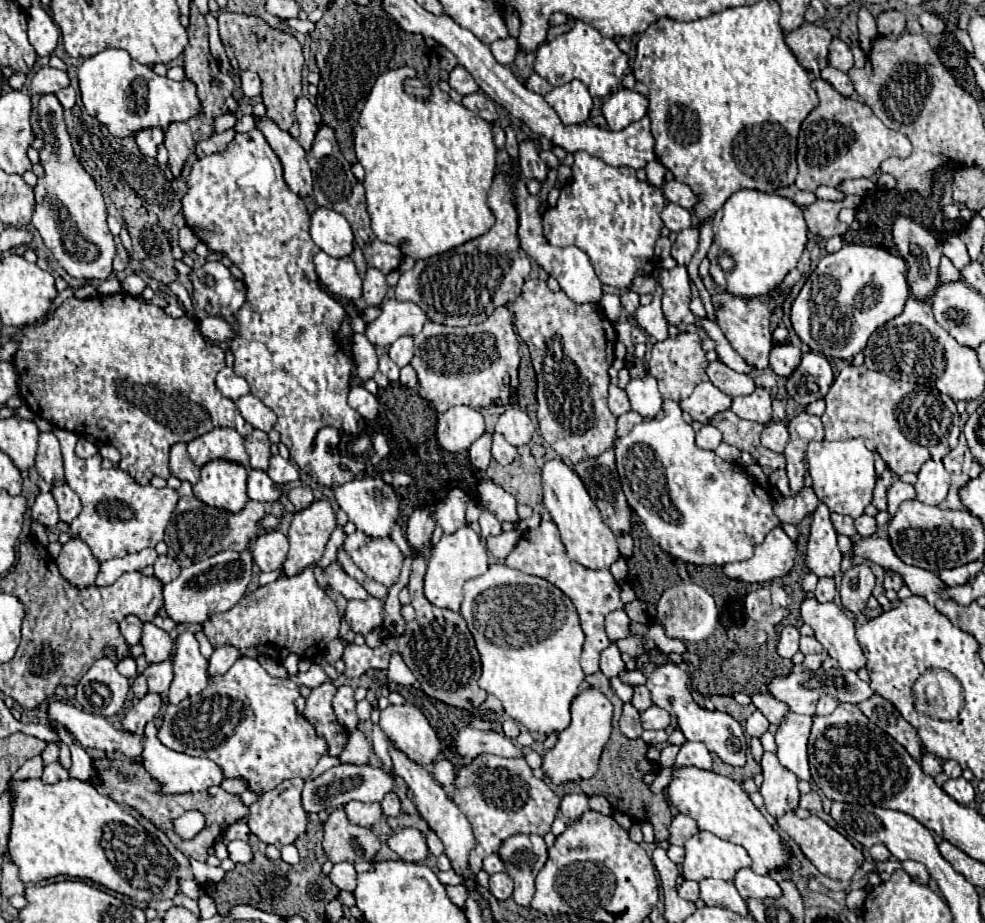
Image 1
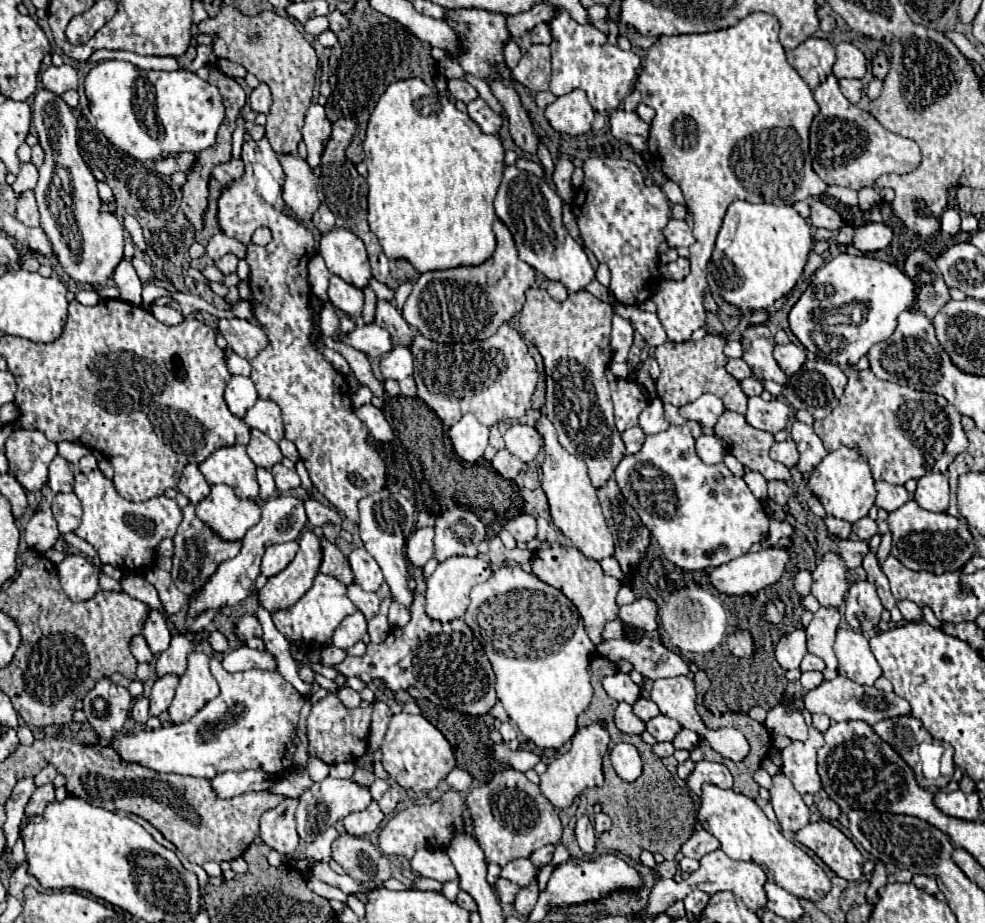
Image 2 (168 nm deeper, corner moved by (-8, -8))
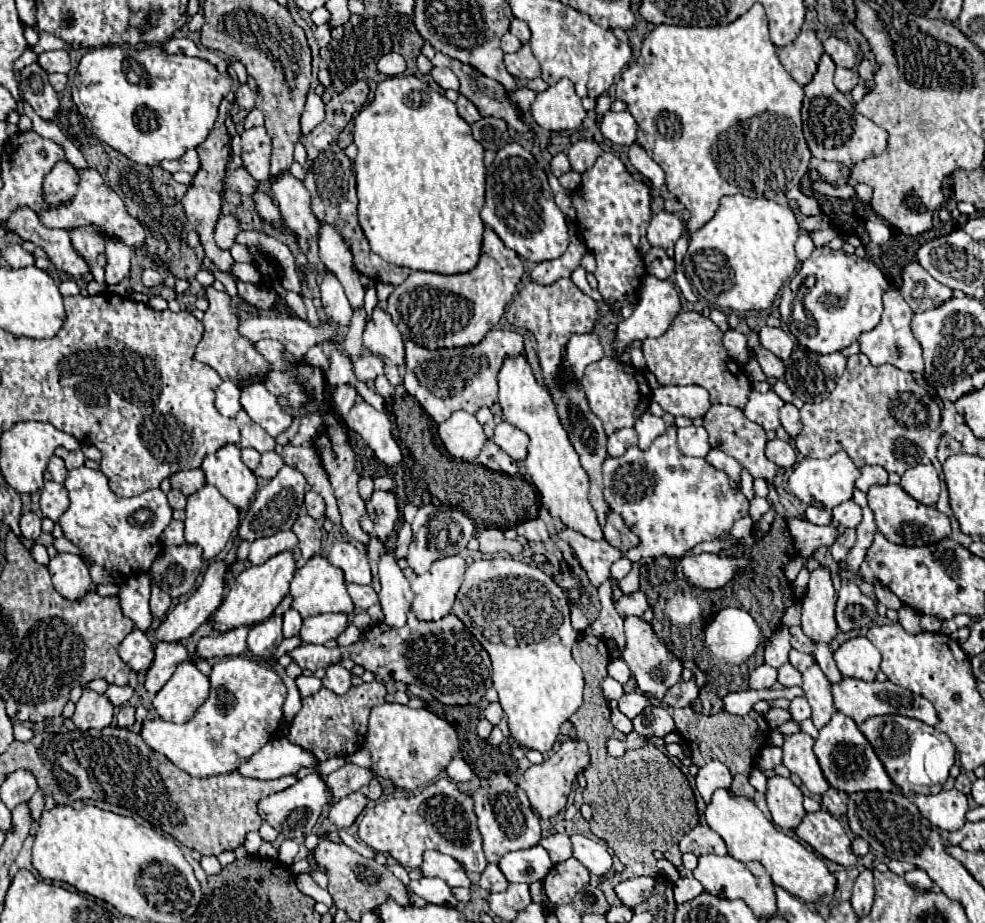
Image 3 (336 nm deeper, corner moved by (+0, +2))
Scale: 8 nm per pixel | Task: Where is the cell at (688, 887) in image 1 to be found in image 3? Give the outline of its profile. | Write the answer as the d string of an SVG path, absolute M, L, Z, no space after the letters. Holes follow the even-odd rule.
M680 877L674 883L674 899L676 899L676 903L690 901L690 899L698 897L702 891L704 891L704 887L694 877Z

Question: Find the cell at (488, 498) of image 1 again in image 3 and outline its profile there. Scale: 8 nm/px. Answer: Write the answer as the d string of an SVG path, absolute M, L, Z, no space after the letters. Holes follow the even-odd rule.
M536 517L526 519L526 521L518 523L518 525L514 525L514 529L516 529L518 535L526 537L528 541L546 541L548 539L546 525L540 519L536 519Z

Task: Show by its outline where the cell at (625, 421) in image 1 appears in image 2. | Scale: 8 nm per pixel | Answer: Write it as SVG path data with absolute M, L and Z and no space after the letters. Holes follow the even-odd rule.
M632 427L622 433L622 441L626 445L626 455L634 455L636 451L640 451L640 447L644 443L644 433L640 427Z

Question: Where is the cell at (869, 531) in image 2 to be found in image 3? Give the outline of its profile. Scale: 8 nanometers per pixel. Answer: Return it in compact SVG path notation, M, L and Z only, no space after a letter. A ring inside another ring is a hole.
M844 501L834 509L834 519L842 527L858 527L862 521L862 509L854 501Z

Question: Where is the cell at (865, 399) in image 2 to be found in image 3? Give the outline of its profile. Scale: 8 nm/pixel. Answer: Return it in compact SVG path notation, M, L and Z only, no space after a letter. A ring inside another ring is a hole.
M862 353L848 357L846 371L830 397L822 403L804 405L800 417L804 427L796 437L796 449L804 457L826 459L844 449L858 467L880 465L888 473L898 475L918 463L936 459L942 439L938 431L942 421L940 405L914 381L912 373L904 373L892 365L874 367Z

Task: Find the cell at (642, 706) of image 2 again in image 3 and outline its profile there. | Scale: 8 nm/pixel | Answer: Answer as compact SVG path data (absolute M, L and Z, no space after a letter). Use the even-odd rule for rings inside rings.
M632 691L632 693L624 693L624 695L620 697L618 709L620 709L626 717L634 719L648 703L650 703L650 701L646 699L646 695L642 695L642 693L638 693L638 691Z

